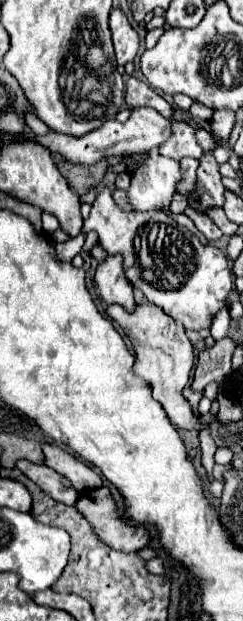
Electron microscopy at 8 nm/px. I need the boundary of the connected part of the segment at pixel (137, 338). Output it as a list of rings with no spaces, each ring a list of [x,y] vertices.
[[[154,304],[136,306],[134,314],[128,314],[122,306],[108,306],[108,316],[118,322],[132,343],[134,356],[134,374],[146,380],[152,388],[152,396],[162,404],[170,422],[180,430],[202,430],[200,418],[192,414],[188,400],[182,396],[184,386],[190,380],[190,370],[194,366],[195,353],[192,344],[180,324],[176,324],[170,316],[166,316]]]

